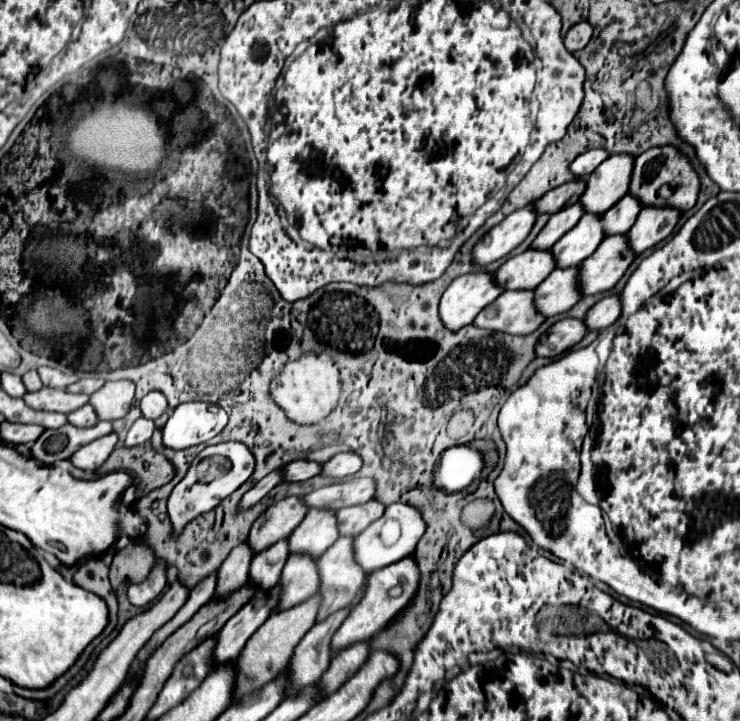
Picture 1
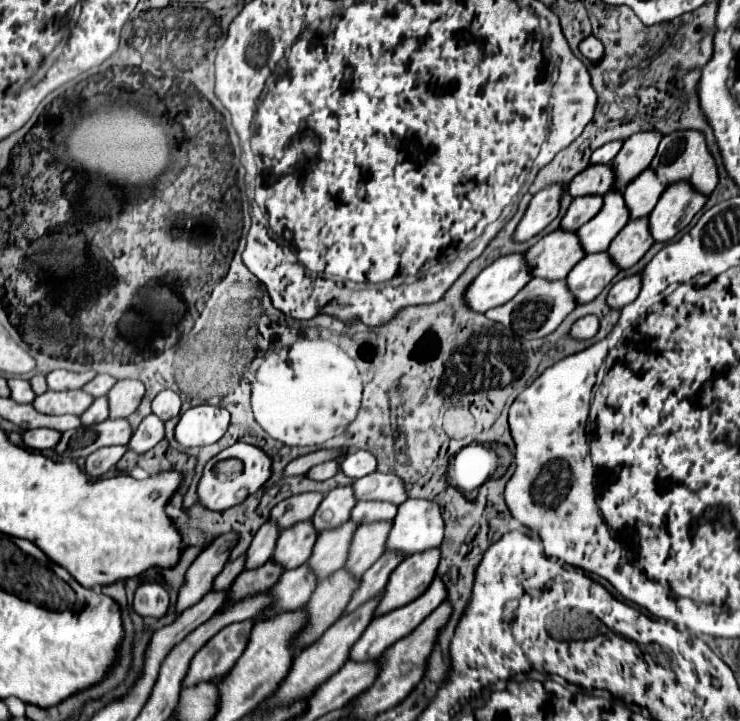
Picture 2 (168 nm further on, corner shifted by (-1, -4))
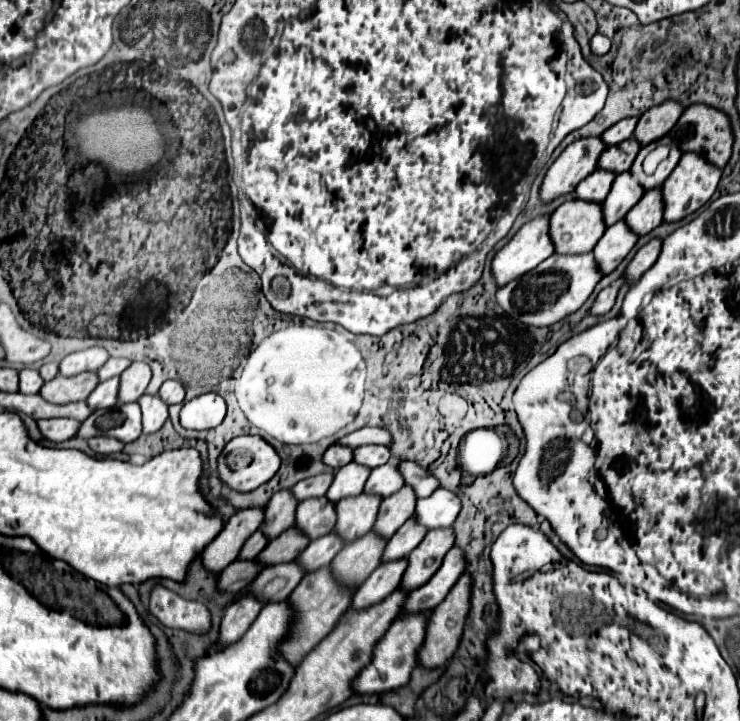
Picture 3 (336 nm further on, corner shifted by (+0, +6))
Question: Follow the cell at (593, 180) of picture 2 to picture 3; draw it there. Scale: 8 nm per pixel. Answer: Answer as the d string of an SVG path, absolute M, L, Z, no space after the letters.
M628 138L616 146L608 146L604 150L604 154L600 156L600 162L598 162L598 168L604 168L604 170L610 170L610 172L626 172L630 170L634 158L638 156L640 152L640 142L636 138Z

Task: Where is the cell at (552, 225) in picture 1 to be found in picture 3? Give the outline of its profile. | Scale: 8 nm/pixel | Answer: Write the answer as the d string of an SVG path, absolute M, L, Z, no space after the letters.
M598 168L576 186L574 194L580 200L604 200L610 192L610 186L612 186L614 178L616 178L614 172Z

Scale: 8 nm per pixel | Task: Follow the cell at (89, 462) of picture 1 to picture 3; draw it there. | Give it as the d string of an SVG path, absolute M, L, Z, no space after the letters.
M94 436L94 438L88 438L88 446L96 454L102 454L102 456L110 456L110 454L122 452L122 448L124 448L124 444L120 440L110 438L110 436Z

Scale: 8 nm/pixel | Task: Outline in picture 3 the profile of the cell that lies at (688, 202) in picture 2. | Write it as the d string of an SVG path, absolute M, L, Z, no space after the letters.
M684 152L678 166L672 170L672 174L662 184L664 204L666 204L664 220L666 222L676 222L676 220L682 220L684 216L696 212L698 208L702 208L712 198L712 194L716 192L720 176L722 176L722 170L718 166L710 164L702 154Z

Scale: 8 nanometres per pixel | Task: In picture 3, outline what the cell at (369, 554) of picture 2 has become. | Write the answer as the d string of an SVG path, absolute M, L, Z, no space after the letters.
M402 486L400 492L384 498L382 506L380 506L380 514L376 518L374 530L378 534L384 534L384 538L394 536L394 532L414 514L416 510L416 492L412 486Z

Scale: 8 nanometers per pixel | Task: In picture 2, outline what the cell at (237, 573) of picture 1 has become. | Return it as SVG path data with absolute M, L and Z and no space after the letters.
M265 522L257 530L249 550L245 552L245 568L259 568L261 564L269 562L277 536L279 536L279 528L273 522Z

